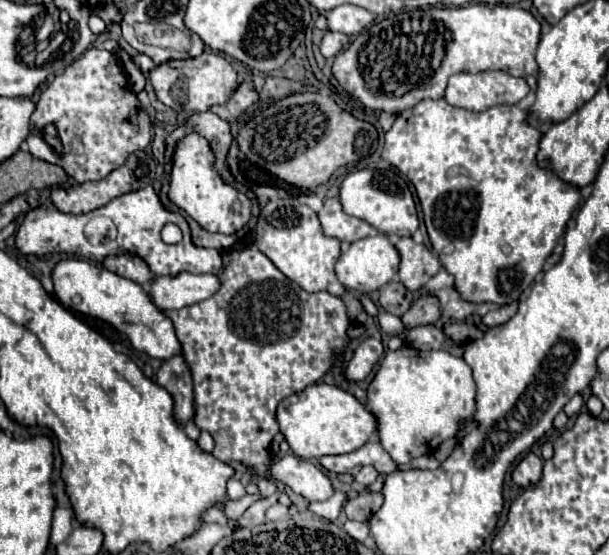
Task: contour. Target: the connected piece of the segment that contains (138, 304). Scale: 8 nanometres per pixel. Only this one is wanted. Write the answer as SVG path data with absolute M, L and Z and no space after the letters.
M63 259L53 267L53 285L55 285L55 295L59 301L71 309L71 297L81 295L85 309L79 311L83 315L91 315L97 319L103 319L111 323L117 331L127 333L131 345L137 351L143 351L155 359L169 359L173 355L181 353L181 345L175 337L175 329L169 317L165 317L149 299L149 295L139 287L137 283L119 277L101 265L89 263L85 259Z

